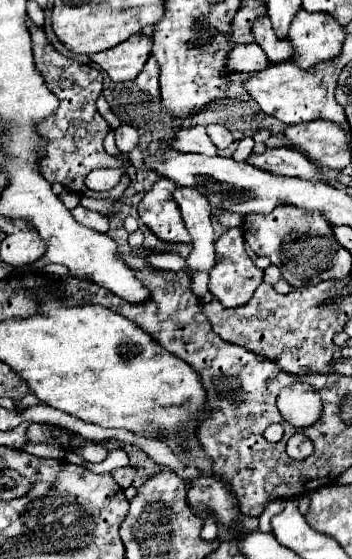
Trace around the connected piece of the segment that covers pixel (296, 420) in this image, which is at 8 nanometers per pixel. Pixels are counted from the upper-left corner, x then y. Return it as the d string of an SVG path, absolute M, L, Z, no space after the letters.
M293 384L279 392L277 408L285 420L293 426L311 426L321 416L321 398L309 384Z

